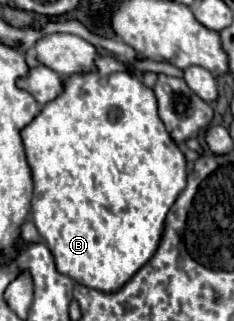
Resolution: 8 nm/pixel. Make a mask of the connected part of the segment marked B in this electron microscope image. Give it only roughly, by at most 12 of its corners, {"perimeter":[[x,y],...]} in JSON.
{"perimeter":[[116,58],[20,134],[32,220],[112,294],[160,246],[186,156]]}

